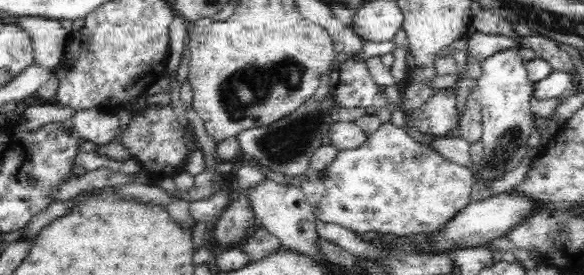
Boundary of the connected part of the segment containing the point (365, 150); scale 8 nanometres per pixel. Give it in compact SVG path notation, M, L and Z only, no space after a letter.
M385 122L373 134L368 135L365 144L359 148L345 149L339 151L331 164L325 171L329 173L326 179L319 179L317 173L312 173L308 177L299 180L297 183L300 185L304 195L306 196L309 206L313 208L314 215L327 224L340 224L343 228L348 228L353 232L361 235L365 232L379 232L382 234L395 234L395 236L409 236L409 234L419 234L419 232L436 232L440 231L461 209L464 209L469 204L469 194L473 186L474 172L469 168L462 168L457 164L445 159L437 151L429 149L415 141L407 131L401 127L393 125L393 123Z

